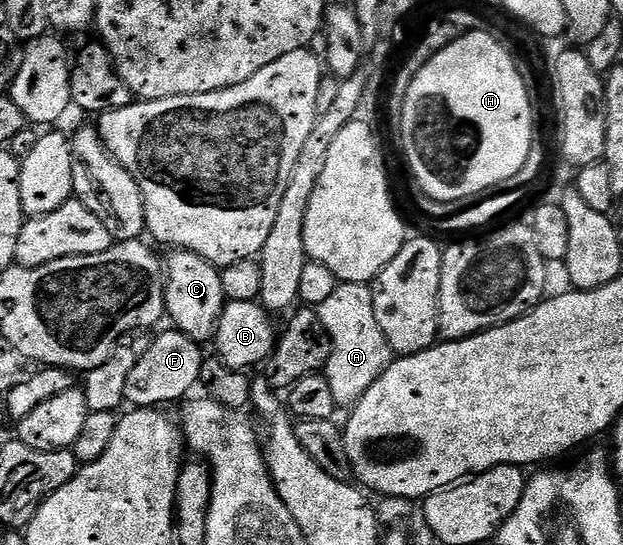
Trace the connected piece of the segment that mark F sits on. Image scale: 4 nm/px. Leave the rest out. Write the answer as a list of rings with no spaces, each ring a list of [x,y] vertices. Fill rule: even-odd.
[[[167,328],[164,334],[150,339],[137,364],[133,364],[133,372],[129,372],[129,384],[125,384],[127,402],[135,408],[167,408],[170,402],[182,403],[192,393],[190,390],[200,385],[205,357],[203,350],[200,343],[174,328]]]

